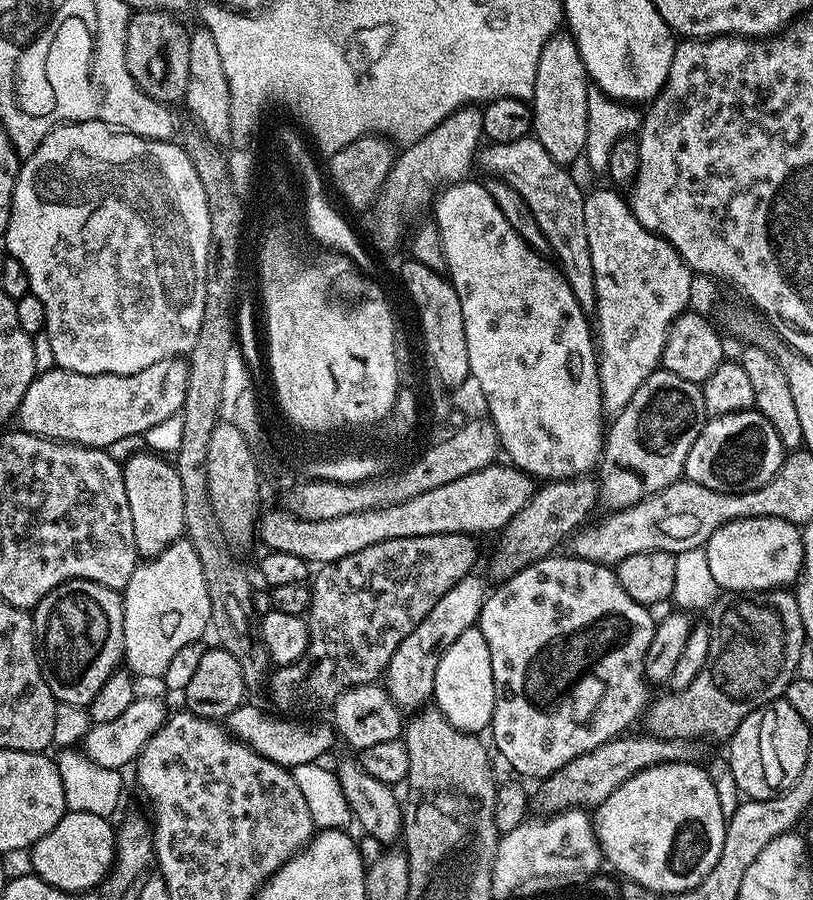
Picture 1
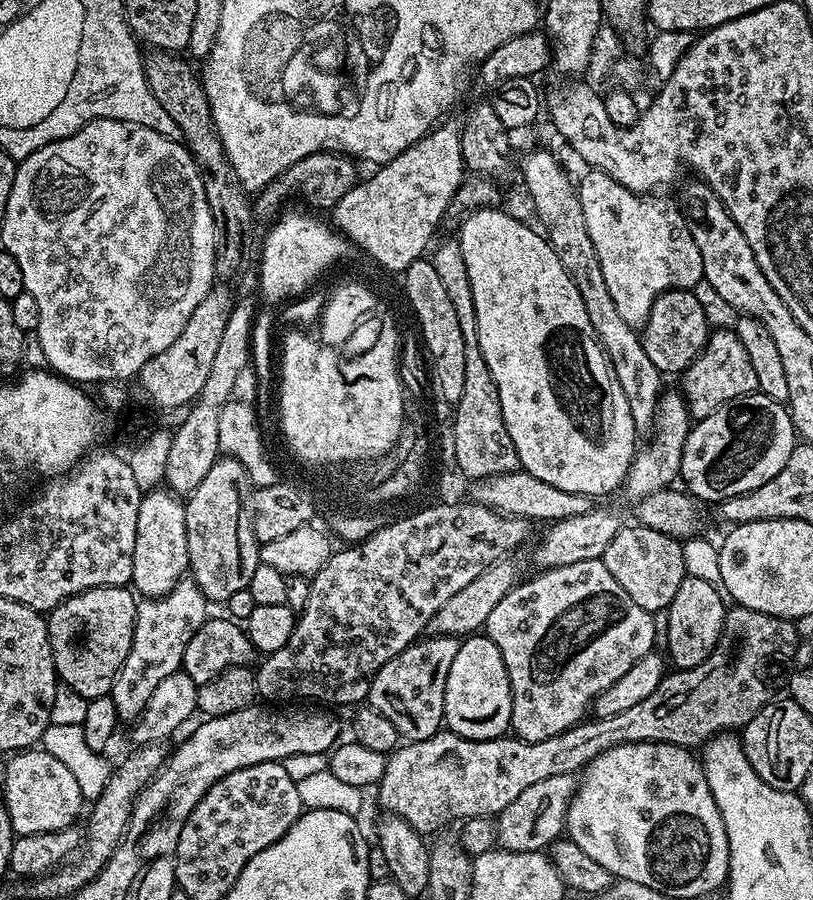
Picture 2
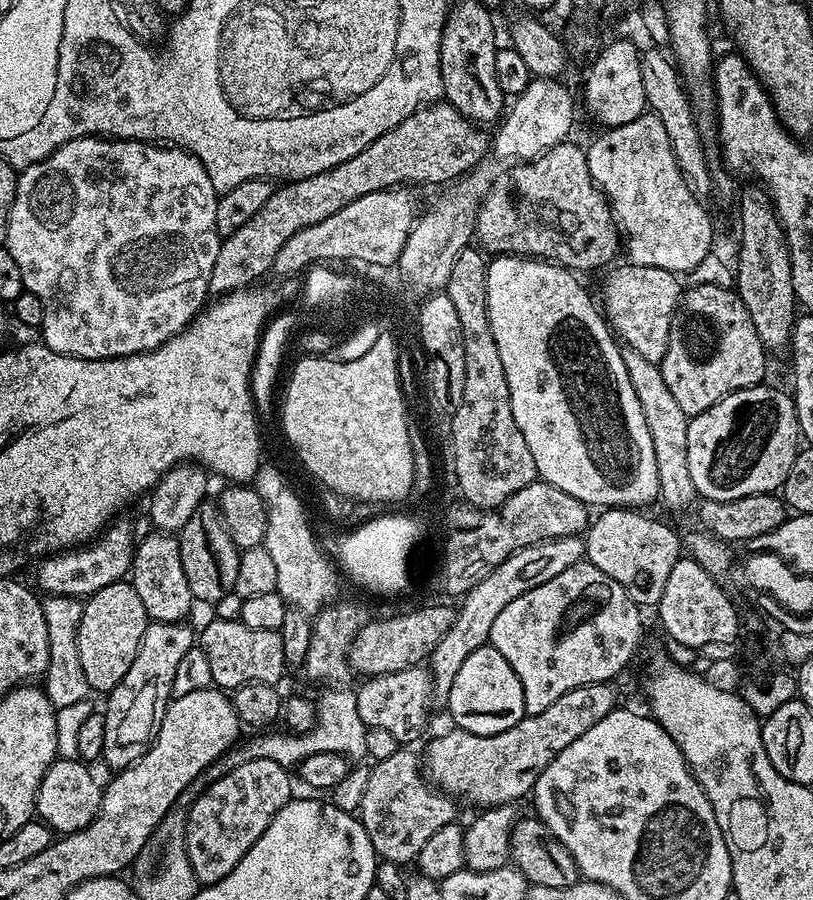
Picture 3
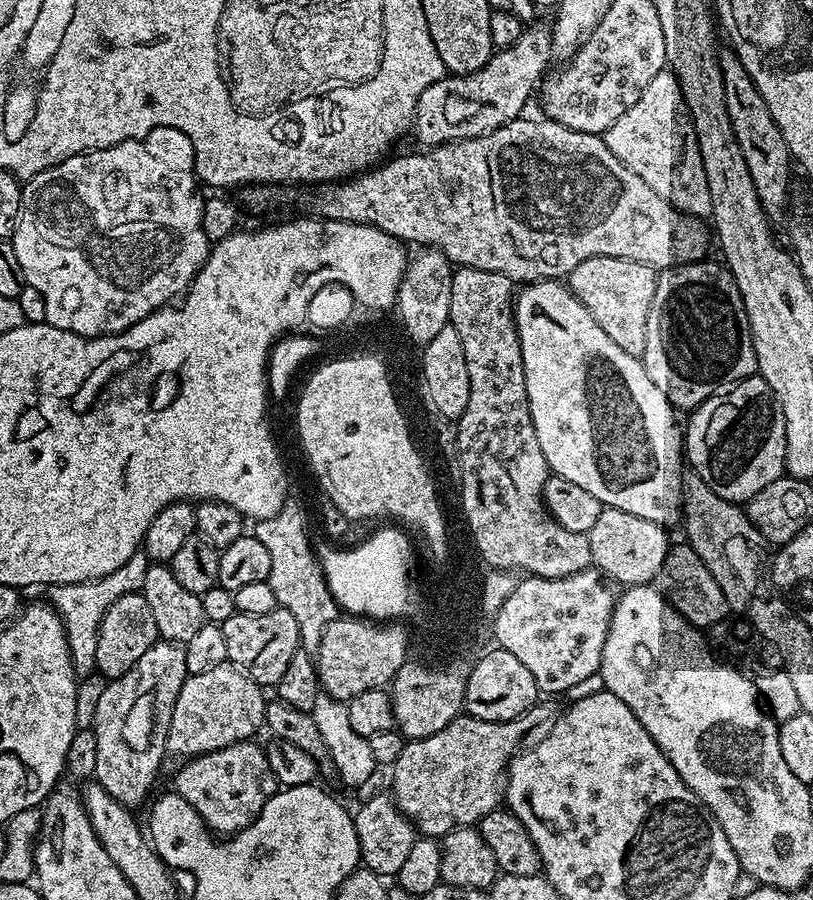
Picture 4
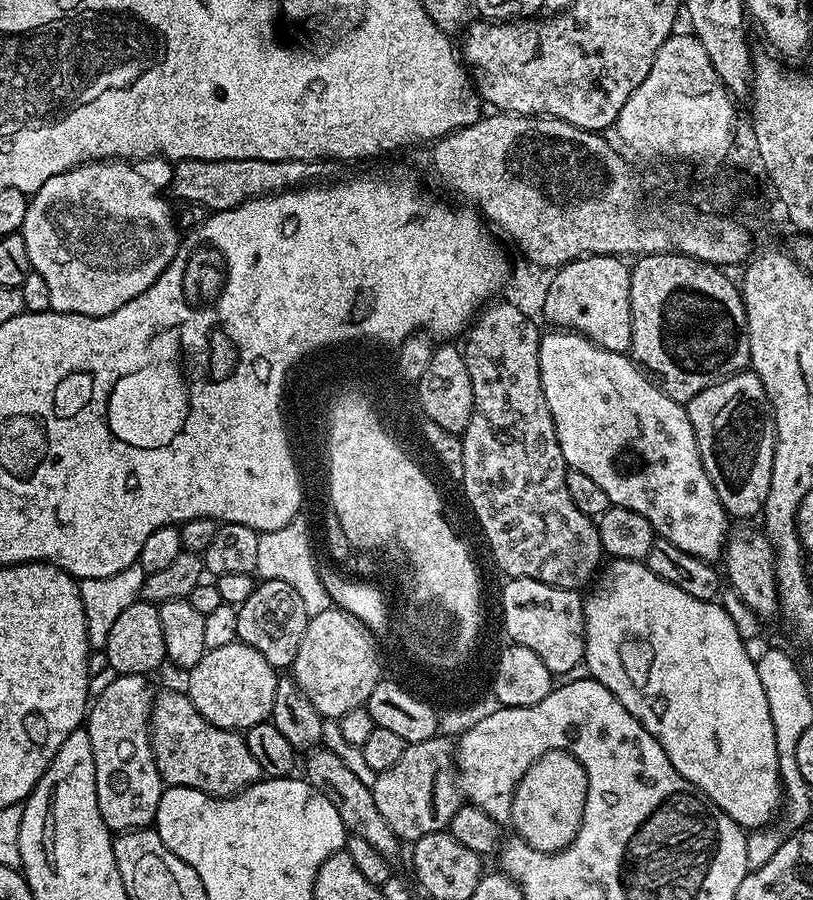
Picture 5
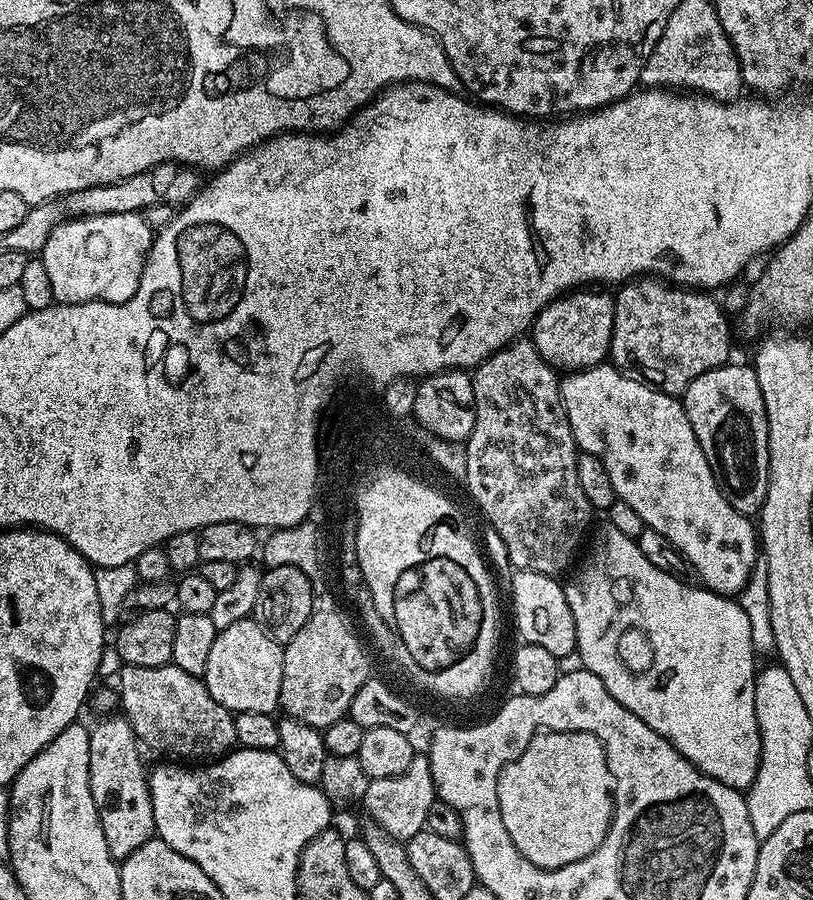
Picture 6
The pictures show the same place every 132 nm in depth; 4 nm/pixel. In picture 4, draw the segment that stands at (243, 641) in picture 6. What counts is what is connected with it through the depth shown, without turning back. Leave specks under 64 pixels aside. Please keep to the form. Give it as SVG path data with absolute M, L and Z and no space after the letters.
M225 662L214 666L212 670L189 675L184 681L182 690L174 702L174 714L172 725L168 731L168 752L171 755L191 758L201 756L207 752L213 752L219 748L225 748L231 744L241 744L243 740L252 740L259 728L265 727L264 706L266 703L265 689L251 680L245 672L240 671L235 664Z

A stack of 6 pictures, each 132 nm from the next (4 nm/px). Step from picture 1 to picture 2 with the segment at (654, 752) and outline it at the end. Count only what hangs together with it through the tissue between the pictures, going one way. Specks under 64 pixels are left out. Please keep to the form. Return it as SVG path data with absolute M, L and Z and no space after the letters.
M564 773L527 787L495 817L496 844L505 852L539 852L561 839L577 783L575 775Z

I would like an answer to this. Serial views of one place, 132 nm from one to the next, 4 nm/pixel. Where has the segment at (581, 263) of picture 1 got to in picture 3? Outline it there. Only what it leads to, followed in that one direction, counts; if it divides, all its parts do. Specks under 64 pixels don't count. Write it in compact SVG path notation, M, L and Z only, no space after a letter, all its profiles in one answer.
M627 346L621 347L620 353L622 362L626 362L626 374L630 374L630 386L634 386L634 394L638 394L638 402L642 402L642 414L646 414L646 426L650 426L650 439L654 442L654 462L658 462L659 499L665 500L672 508L684 508L691 502L692 496L697 495L686 458L690 418L682 414L677 400L670 395L666 378L662 378L659 364L646 362L642 354Z

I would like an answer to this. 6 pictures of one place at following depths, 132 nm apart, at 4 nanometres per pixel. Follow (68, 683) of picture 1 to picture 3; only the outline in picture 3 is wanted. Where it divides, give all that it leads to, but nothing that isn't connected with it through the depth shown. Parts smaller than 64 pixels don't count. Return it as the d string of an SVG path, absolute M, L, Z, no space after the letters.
M127 579L114 582L83 601L81 622L77 627L78 659L93 693L107 694L126 678L126 670L134 662L142 638L150 623L146 606L138 598L138 590Z

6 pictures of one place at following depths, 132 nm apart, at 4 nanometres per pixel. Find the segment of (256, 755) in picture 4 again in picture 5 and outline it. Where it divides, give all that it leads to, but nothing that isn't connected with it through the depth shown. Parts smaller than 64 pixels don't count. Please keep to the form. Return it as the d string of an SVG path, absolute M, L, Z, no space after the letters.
M164 692L152 706L152 753L158 774L165 785L193 788L211 796L235 796L243 788L258 783L262 773L243 735L231 728L219 728L198 714L183 692Z

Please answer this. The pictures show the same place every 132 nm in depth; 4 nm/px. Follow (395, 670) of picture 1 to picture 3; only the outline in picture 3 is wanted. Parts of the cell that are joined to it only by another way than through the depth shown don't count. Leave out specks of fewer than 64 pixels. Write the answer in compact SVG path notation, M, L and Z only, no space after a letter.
M417 666L398 670L394 674L382 674L381 676L369 676L363 681L361 688L357 687L358 713L367 729L377 728L387 730L389 734L394 734L397 745L408 746L411 740L416 740L424 732L424 727L428 724L428 703L433 703L432 695L432 673L427 667Z

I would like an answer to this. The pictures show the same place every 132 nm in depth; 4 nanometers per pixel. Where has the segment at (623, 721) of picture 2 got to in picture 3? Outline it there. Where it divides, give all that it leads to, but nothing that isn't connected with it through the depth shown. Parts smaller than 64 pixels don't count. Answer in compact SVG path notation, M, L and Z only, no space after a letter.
M397 748L389 758L377 761L370 769L366 791L358 819L370 838L380 860L389 860L401 866L408 866L417 859L422 846L442 826L453 823L457 804L450 796L438 791L423 776L419 755L410 748Z

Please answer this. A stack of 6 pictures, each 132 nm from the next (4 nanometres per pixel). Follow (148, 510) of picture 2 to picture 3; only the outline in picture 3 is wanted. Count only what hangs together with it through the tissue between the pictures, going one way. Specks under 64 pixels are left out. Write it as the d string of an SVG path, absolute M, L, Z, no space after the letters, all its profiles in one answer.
M149 531L144 541L135 545L130 569L130 583L138 590L142 606L146 606L149 621L158 624L178 624L194 605L190 582L186 582L186 570L182 570L180 541L167 532Z

